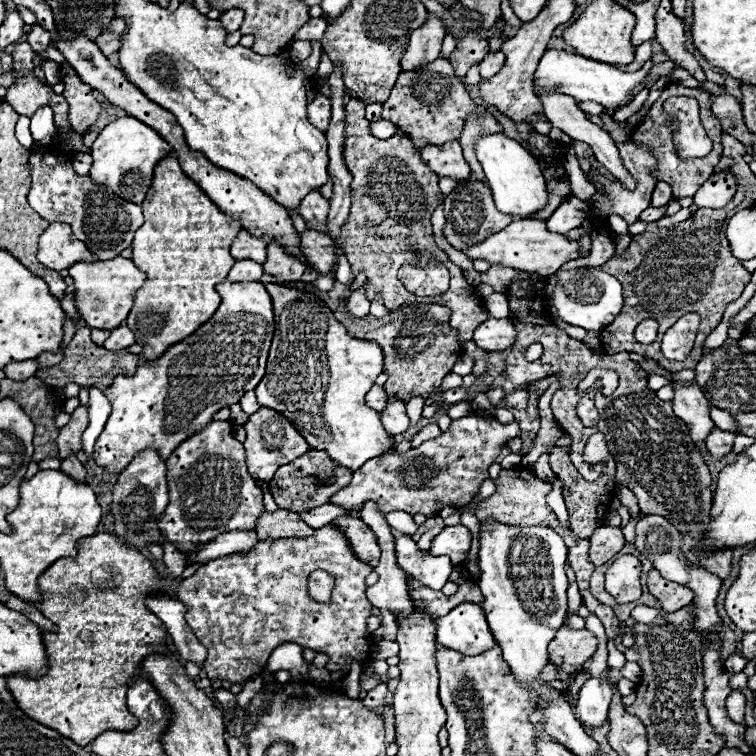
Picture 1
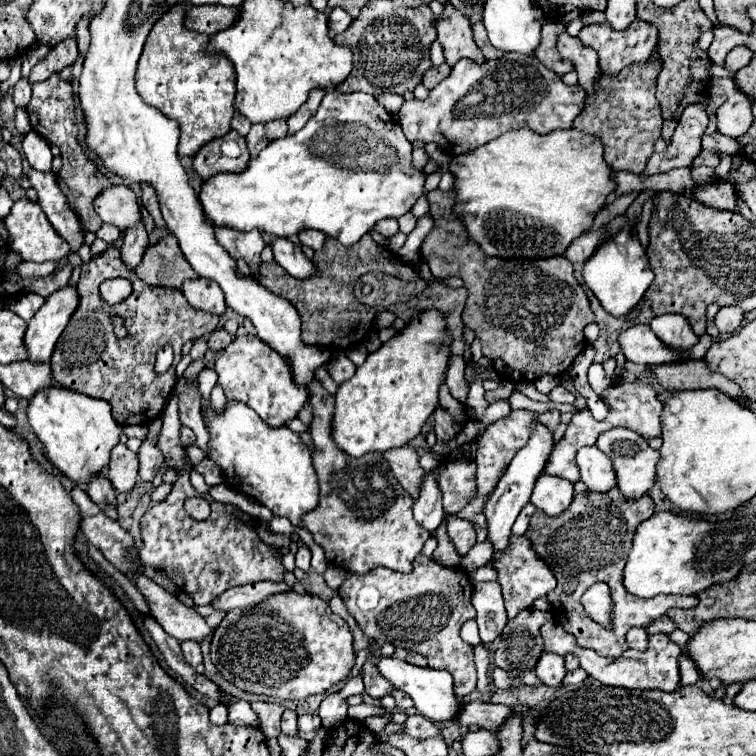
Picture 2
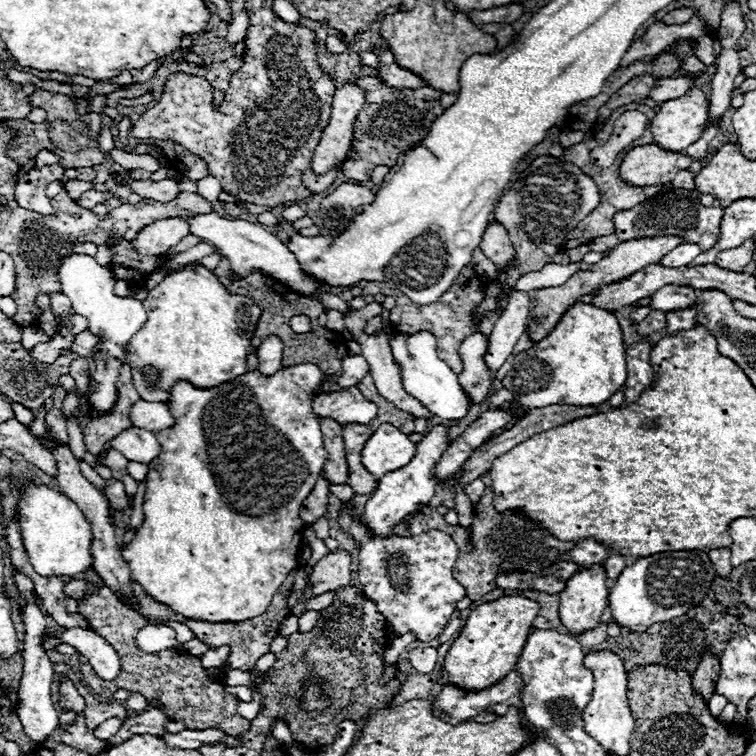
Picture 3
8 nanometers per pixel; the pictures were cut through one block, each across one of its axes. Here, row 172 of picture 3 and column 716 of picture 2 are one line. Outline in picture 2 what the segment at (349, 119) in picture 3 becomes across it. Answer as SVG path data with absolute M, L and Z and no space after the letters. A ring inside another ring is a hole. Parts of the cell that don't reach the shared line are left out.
M726 306L716 314L716 326L722 334L738 330L744 320L746 320L746 312L740 306Z

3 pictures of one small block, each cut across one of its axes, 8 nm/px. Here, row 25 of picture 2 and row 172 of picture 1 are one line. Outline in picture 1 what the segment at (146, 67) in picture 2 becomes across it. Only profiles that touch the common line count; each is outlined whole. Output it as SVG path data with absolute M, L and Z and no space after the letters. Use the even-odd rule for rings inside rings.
M174 152L160 160L160 164L156 166L154 182L142 202L142 210L144 226L140 226L134 234L132 260L142 272L148 274L148 278L134 292L134 306L126 318L126 324L136 334L136 344L142 346L140 360L152 362L158 360L166 352L166 348L196 332L196 328L200 328L204 320L210 320L216 314L216 308L220 306L220 296L214 286L226 280L232 264L236 262L230 256L230 244L242 230L242 224L220 212L218 206L182 172Z

